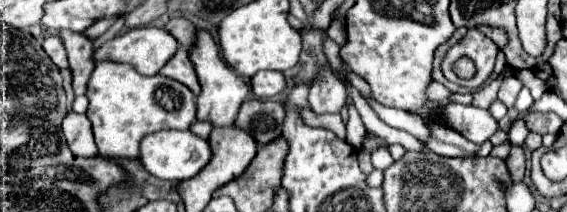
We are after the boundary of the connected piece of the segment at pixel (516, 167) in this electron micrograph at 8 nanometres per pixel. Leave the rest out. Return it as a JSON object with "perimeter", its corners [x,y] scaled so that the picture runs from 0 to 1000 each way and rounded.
{"perimeter":[[[903,689],[899,708],[899,736],[892,745],[892,774],[896,774],[896,802],[903,821],[903,849],[907,858],[917,858],[924,840],[924,708],[917,689]]]}

